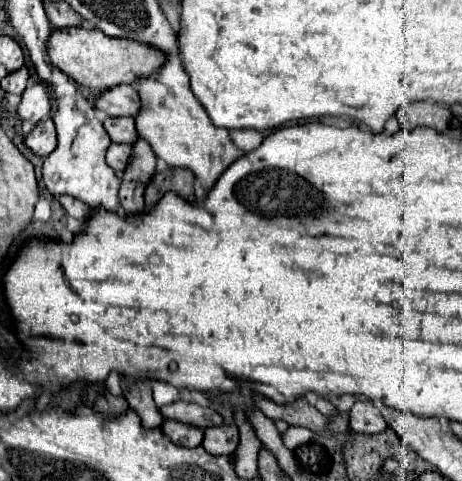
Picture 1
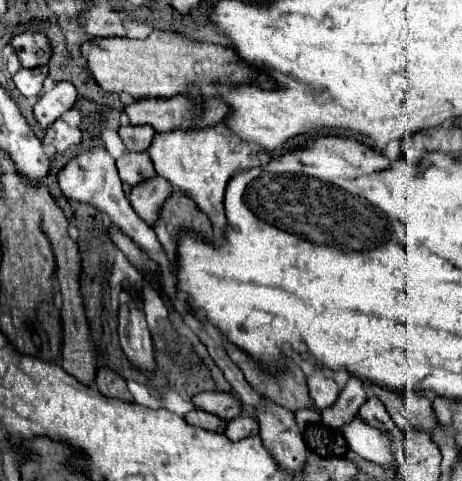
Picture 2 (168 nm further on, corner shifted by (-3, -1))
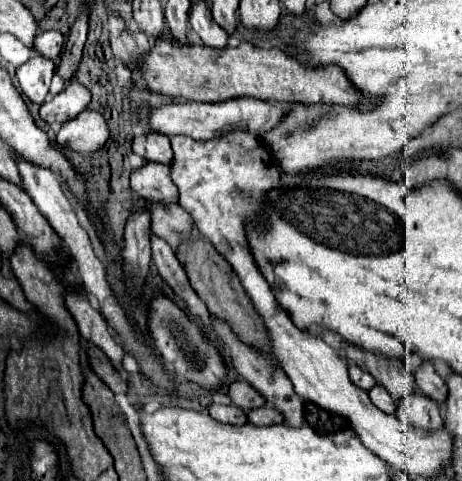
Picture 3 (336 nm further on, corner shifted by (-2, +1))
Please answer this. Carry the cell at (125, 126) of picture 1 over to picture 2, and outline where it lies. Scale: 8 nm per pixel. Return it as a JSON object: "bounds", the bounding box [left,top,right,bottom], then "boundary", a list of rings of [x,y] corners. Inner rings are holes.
{"bounds":[119,125,155,151],"boundary":[[[137,125],[119,127],[119,137],[129,151],[145,151],[151,145],[153,133],[155,133],[153,127],[137,127]]]}

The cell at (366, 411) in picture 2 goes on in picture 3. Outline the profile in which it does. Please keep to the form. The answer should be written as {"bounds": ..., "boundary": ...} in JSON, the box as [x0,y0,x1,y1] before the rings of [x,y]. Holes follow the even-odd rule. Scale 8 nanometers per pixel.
{"bounds":[370,385,396,413],"boundary":[[[376,385],[372,391],[370,391],[370,399],[372,403],[382,409],[384,413],[394,413],[396,405],[394,405],[394,399],[388,395],[388,391],[382,387],[382,385]]]}

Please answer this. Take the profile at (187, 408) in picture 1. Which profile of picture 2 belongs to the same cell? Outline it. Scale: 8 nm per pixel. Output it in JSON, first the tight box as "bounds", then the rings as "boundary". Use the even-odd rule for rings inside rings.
{"bounds":[191,391,241,421],"boundary":[[[215,391],[213,393],[199,393],[191,401],[197,409],[217,415],[225,421],[229,421],[241,413],[241,401],[231,393],[215,393]]]}

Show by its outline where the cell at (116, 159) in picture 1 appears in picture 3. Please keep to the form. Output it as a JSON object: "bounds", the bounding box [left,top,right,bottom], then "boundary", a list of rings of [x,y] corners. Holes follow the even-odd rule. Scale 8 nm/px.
{"bounds":[130,163,178,203],"boundary":[[[146,163],[142,169],[132,171],[130,185],[132,185],[132,189],[134,189],[144,201],[148,201],[148,203],[178,203],[178,189],[176,189],[176,185],[172,185],[170,167],[168,167],[168,165]]]}

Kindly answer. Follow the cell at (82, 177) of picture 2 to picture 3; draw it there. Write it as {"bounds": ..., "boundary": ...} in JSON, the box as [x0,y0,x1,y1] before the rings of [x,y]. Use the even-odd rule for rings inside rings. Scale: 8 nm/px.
{"bounds":[152,237,210,331],"boundary":[[[152,237],[152,261],[158,269],[158,273],[162,275],[162,279],[174,289],[174,293],[186,301],[188,311],[192,315],[198,315],[202,319],[202,323],[206,325],[206,329],[210,331],[210,319],[208,319],[208,309],[204,305],[204,301],[200,301],[200,297],[196,295],[196,291],[192,289],[182,263],[178,261],[176,253],[170,249],[170,245],[160,239],[160,237]]]}

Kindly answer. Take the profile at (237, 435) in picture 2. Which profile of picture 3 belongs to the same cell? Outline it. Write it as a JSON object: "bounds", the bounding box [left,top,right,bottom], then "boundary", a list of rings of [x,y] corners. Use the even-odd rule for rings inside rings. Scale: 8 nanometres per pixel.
{"bounds":[248,407,284,425],"boundary":[[[258,407],[248,411],[248,421],[254,425],[274,425],[274,423],[284,423],[284,415],[274,407]]]}

